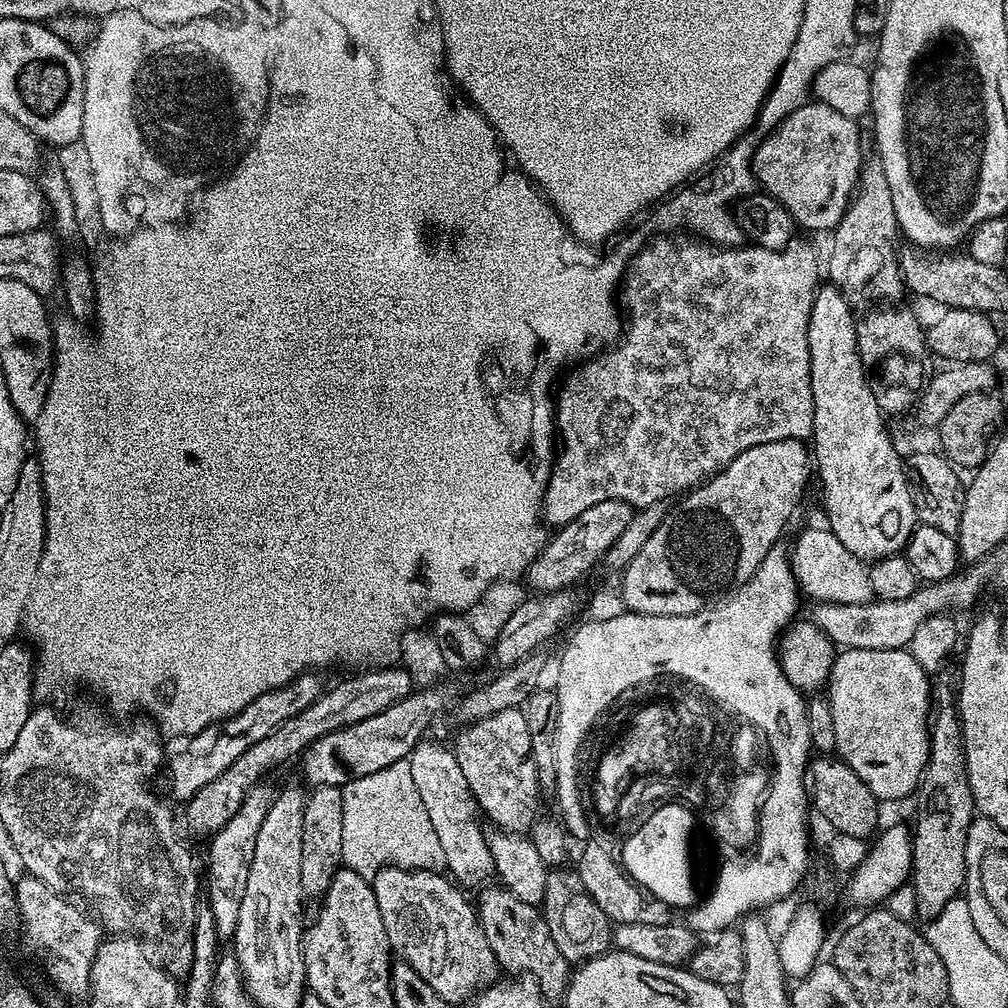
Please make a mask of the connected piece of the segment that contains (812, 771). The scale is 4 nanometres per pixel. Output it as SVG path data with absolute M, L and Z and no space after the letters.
M839 758L816 759L809 763L807 775L810 781L810 800L815 811L816 808L820 811L821 818L833 828L831 830L833 833L867 841L877 831L876 823L880 820L881 805L876 795L843 760Z

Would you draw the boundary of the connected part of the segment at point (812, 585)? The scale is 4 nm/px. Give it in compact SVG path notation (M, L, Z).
M827 527L808 528L790 548L792 573L801 593L812 602L834 604L866 604L873 599L868 568L859 556L850 554L842 542Z

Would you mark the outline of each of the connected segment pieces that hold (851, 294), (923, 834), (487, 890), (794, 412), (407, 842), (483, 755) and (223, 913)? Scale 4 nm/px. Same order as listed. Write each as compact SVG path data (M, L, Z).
M878 158L865 159L852 201L844 211L842 222L838 222L831 233L832 249L828 252L828 264L826 260L827 279L828 276L832 279L829 281L839 288L849 304L859 306L873 302L896 302L900 295L905 295L896 236L898 240L894 194L890 194L886 170L882 170L882 162Z
M946 681L932 684L935 707L944 708L930 720L928 765L914 793L916 825L911 825L912 875L910 887L916 896L916 916L934 918L950 901L963 893L966 878L966 834L974 819L968 770L964 767L964 741L954 704L954 688Z
M484 886L479 889L480 901L477 899L474 907L501 969L510 974L529 975L539 986L545 1000L561 1001L571 979L572 965L555 945L542 910L530 902L514 898L514 894L510 894L503 886L492 887Z
M660 234L649 240L652 241L640 248L638 259L633 264L627 265L622 277L622 312L626 317L626 323L622 328L624 344L617 343L577 363L573 367L577 368L561 382L560 389L559 384L555 389L554 432L558 437L558 447L554 452L552 471L546 476L548 485L542 509L542 520L545 525L568 524L574 518L578 518L582 510L590 510L590 506L598 506L598 502L607 500L621 500L636 510L650 506L660 499L671 501L703 485L709 476L715 476L731 460L738 458L742 450L750 450L750 446L762 446L762 442L779 440L807 441L812 435L814 398L810 386L808 327L816 289L822 280L822 264L821 261L820 264L816 261L815 250L800 238L793 238L781 252L766 250L759 246L751 246L752 248L737 246L717 250L713 245L688 234Z
M407 762L386 766L386 770L378 770L378 774L366 774L366 778L351 780L349 784L343 785L342 807L343 867L369 878L375 876L385 866L415 868L418 872L445 871L442 842L438 842L438 834L434 834L434 826L422 806L422 798L418 790L414 790L414 778L410 778L410 766Z
M520 708L502 710L460 729L454 751L479 811L485 817L488 815L503 832L531 833L532 824L542 812L542 793L530 754L530 726L526 726L523 711Z
M268 782L256 784L250 790L250 794L246 794L242 806L238 806L238 814L234 814L234 818L230 818L230 822L226 822L226 826L222 826L222 830L218 830L210 838L209 844L212 845L208 848L208 884L206 880L208 900L206 900L206 907L214 914L214 926L218 930L221 941L228 942L235 937L236 927L238 926L238 913L241 912L242 898L245 897L246 880L249 877L250 864L254 857L254 846L257 841L258 830L261 829L267 811L271 808L273 797L274 789L272 790Z

